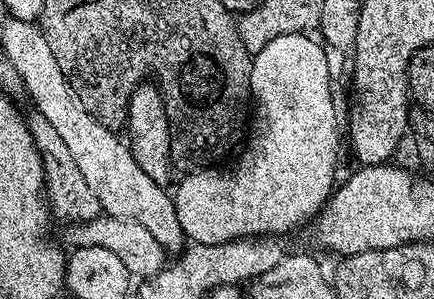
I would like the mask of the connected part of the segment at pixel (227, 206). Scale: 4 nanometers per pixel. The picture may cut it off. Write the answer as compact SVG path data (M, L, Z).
M308 33L274 37L270 45L253 54L250 81L256 128L248 139L244 156L229 171L205 169L185 174L174 190L178 221L192 243L218 245L265 235L284 237L287 231L323 211L337 182L336 154L340 151L340 143L342 147L342 127L336 124L336 103L332 100L334 80L326 69L326 53L312 37Z

